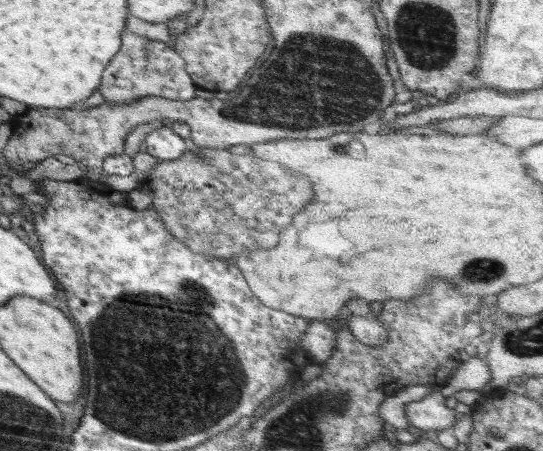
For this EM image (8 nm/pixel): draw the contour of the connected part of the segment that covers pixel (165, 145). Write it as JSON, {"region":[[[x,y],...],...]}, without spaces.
{"region":[[[156,122],[156,126],[145,138],[144,150],[159,161],[180,158],[188,149],[189,141],[178,136],[167,122]]]}

